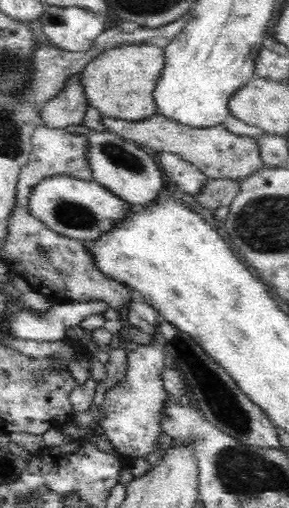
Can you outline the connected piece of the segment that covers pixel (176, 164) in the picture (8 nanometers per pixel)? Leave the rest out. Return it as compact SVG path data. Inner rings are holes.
M161 152L159 168L165 178L170 177L182 190L192 195L197 194L208 179L195 165L174 153Z

